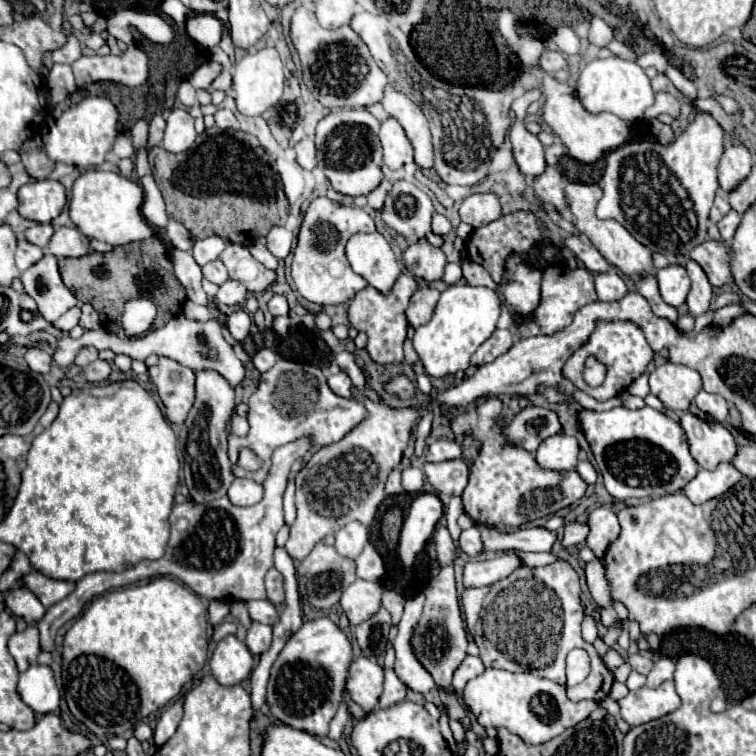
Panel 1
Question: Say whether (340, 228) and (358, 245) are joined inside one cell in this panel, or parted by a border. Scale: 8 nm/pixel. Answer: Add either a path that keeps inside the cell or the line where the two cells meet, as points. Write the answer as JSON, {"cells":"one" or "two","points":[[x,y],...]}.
{"cells":"two","points":[[357,273],[352,269],[345,252],[347,242],[352,235],[358,233],[365,234],[366,231],[370,233],[377,232]]}

